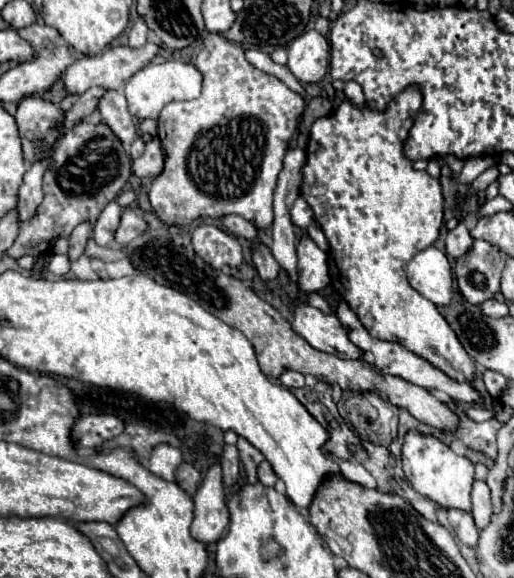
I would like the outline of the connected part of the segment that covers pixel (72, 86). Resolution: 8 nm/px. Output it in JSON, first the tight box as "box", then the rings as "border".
{"box":[61,44,157,96],"border":[[[145,44],[143,48],[139,50],[133,50],[129,46],[115,46],[115,48],[109,48],[105,50],[103,54],[97,54],[97,56],[85,56],[85,58],[79,58],[77,62],[73,62],[61,82],[63,82],[63,88],[67,92],[67,96],[73,96],[73,94],[83,94],[87,88],[91,86],[103,86],[103,88],[123,88],[123,84],[137,72],[141,70],[147,62],[151,62],[151,58],[157,54],[157,46],[155,44]]]}

